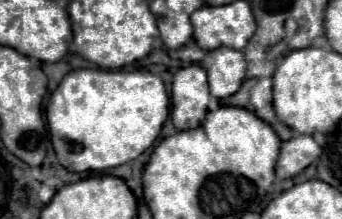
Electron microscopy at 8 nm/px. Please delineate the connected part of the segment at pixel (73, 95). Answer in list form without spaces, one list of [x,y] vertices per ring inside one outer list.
[[[80,68],[64,76],[50,94],[46,120],[58,162],[70,172],[106,170],[126,164],[148,150],[170,112],[160,76],[152,72]]]

